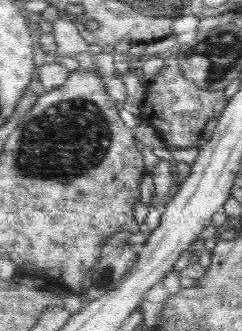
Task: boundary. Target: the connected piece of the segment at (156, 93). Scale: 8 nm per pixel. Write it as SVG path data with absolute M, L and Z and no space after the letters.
M175 51L164 55L164 65L156 78L146 85L145 96L141 102L140 120L155 128L164 146L169 148L193 147L206 124L212 118L220 116L226 106L226 98L222 92L202 90L182 75Z

